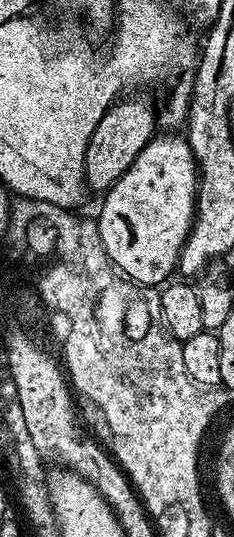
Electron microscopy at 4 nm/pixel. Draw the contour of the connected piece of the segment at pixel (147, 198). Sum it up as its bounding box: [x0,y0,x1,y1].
[98,135,197,287]

